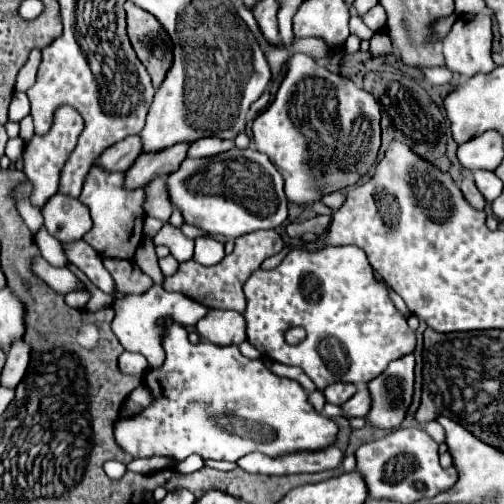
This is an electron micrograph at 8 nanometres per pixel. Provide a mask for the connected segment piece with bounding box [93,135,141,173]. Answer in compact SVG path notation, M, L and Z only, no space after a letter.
M127 137L115 145L111 145L109 149L105 149L93 163L93 167L101 167L105 171L127 171L127 167L131 167L133 159L137 159L139 153L139 137Z

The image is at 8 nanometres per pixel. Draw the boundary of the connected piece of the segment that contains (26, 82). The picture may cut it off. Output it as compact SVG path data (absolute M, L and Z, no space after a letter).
M33 51L29 55L27 63L21 67L21 71L17 75L17 85L15 85L17 91L27 91L35 83L35 75L37 75L39 63L41 63L41 53L39 51Z

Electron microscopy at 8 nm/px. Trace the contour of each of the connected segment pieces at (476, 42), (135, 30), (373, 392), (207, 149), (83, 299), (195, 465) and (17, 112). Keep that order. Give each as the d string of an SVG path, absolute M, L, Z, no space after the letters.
M489 13L459 17L449 35L443 39L445 65L465 77L493 71L495 63L491 59L491 25Z
M129 1L125 3L125 11L127 11L129 41L139 61L145 65L147 73L151 75L153 87L157 89L173 65L171 39L163 29L163 25L151 13L139 9Z
M405 355L389 363L389 367L367 383L371 409L367 423L381 431L397 431L407 415L413 399L413 367L415 357Z
M199 139L199 143L191 143L187 157L213 157L217 153L233 149L235 143L227 139Z
M75 291L75 293L67 293L67 295L65 295L65 303L67 303L69 307L83 309L87 301L89 301L89 293L87 293L87 291Z
M191 455L191 457L187 457L187 459L183 461L183 465L177 465L175 471L181 473L181 475L189 475L189 473L201 469L201 467L203 467L203 459L199 459L197 455Z
M15 93L9 107L9 121L21 121L29 115L29 99L25 93Z

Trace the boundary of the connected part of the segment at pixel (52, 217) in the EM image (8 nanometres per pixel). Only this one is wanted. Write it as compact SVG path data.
M63 193L53 195L41 209L41 213L45 217L45 227L49 235L53 235L61 243L79 241L93 227L87 207L79 203L79 199Z

